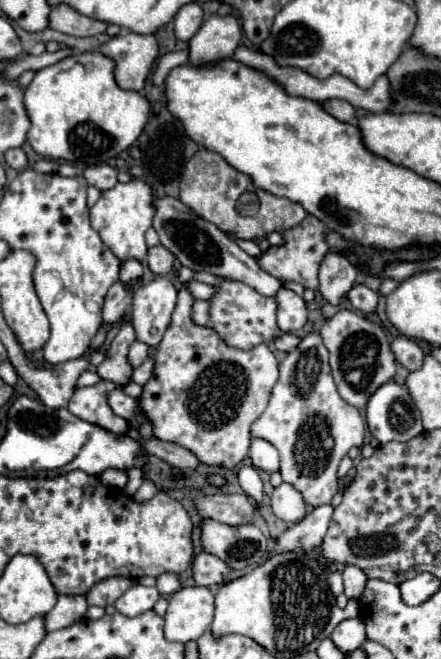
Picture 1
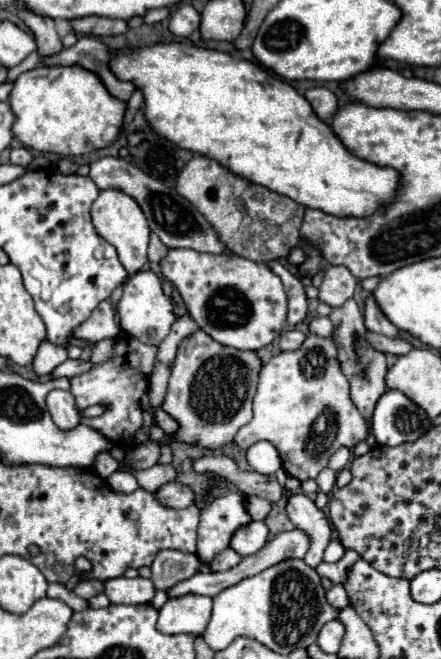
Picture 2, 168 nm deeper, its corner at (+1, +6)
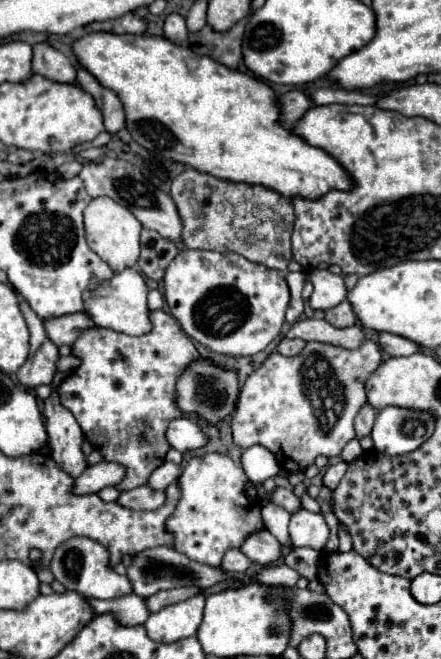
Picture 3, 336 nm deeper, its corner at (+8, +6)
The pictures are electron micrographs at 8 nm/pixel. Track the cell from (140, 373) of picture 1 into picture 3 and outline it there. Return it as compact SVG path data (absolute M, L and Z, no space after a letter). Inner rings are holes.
M126 268L124 272L116 272L108 286L100 286L98 290L84 294L84 308L92 314L92 320L100 328L110 328L124 334L146 334L152 330L150 310L148 310L148 286L140 272Z

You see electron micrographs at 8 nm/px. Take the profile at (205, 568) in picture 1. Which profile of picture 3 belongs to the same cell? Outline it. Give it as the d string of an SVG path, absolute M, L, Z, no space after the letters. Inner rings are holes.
M228 550L220 564L220 568L226 572L244 572L248 566L250 566L250 560L240 550Z

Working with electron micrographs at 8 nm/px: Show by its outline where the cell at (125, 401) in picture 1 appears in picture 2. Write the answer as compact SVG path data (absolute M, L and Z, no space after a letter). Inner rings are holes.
M149 408L149 412L153 414L153 418L157 420L157 424L165 430L165 434L169 436L169 438L173 438L175 436L175 432L179 430L179 424L177 424L177 420L175 418L171 418L163 408L157 408L157 410L153 410L153 408Z

